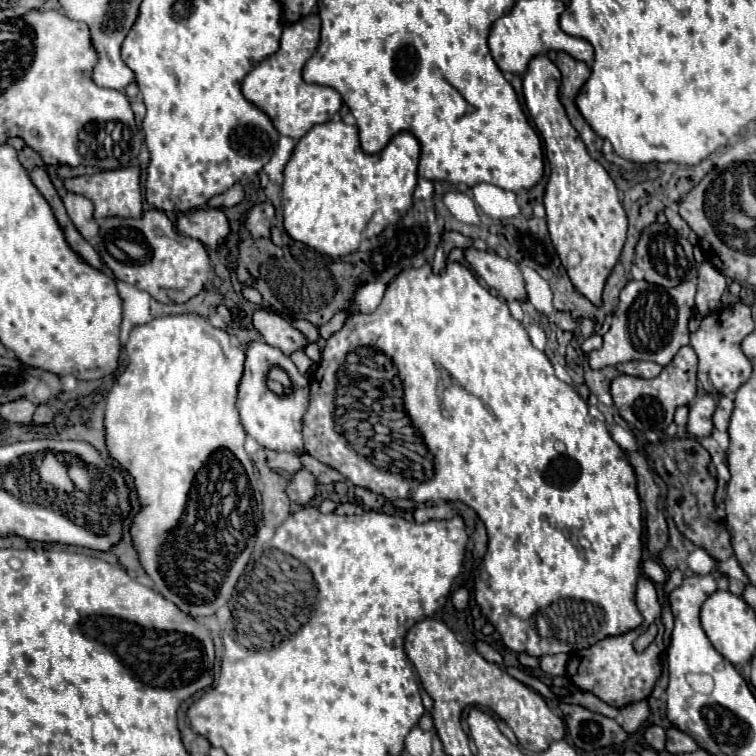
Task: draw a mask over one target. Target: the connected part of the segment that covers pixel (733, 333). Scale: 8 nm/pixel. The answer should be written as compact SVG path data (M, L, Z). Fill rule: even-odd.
M735 302L719 310L717 314L707 314L697 332L691 334L691 346L699 356L697 378L705 392L713 394L731 394L751 376L751 362L741 352L741 340L755 330L751 308L743 302Z

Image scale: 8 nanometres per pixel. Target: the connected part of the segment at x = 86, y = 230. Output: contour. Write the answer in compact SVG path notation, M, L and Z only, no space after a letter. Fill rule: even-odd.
M67 194L63 198L63 204L67 208L67 214L69 214L71 222L79 230L79 234L85 240L93 240L97 236L97 232L99 232L99 226L97 226L95 218L93 218L93 204L91 204L91 200L87 200L85 196Z

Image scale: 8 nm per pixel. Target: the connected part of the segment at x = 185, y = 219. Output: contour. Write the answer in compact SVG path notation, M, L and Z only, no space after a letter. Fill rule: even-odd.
M199 208L193 212L181 214L177 218L177 230L179 234L185 234L203 242L211 250L219 250L225 238L229 236L231 228L223 210Z

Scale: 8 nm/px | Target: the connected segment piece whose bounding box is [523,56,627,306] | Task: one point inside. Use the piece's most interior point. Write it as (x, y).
(587, 223)

